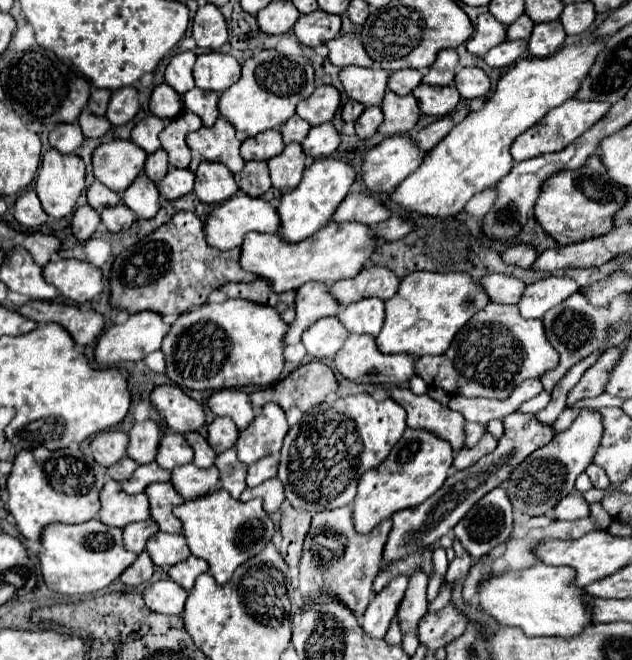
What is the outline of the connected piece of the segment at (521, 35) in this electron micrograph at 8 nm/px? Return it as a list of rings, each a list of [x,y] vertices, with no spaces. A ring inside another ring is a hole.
[[[520,15],[520,19],[516,19],[512,25],[508,25],[506,33],[508,33],[508,39],[528,39],[530,33],[532,33],[532,19],[528,15]]]

